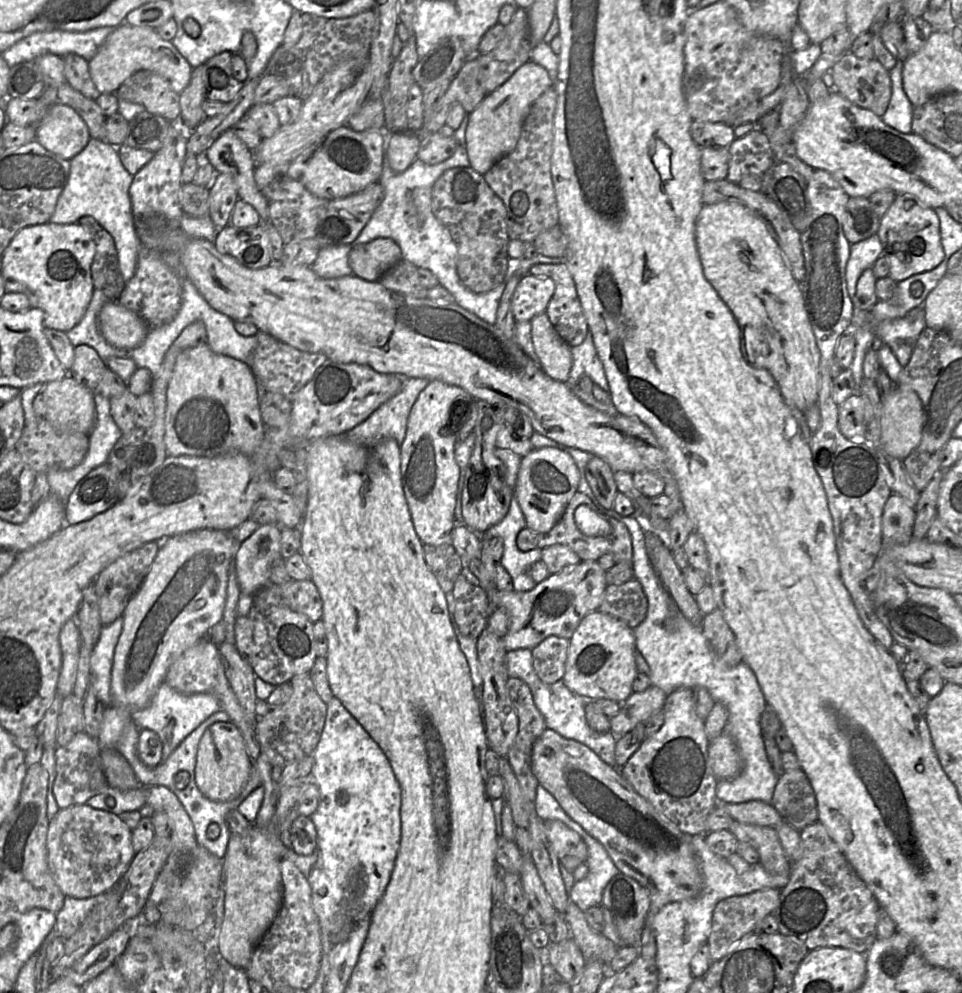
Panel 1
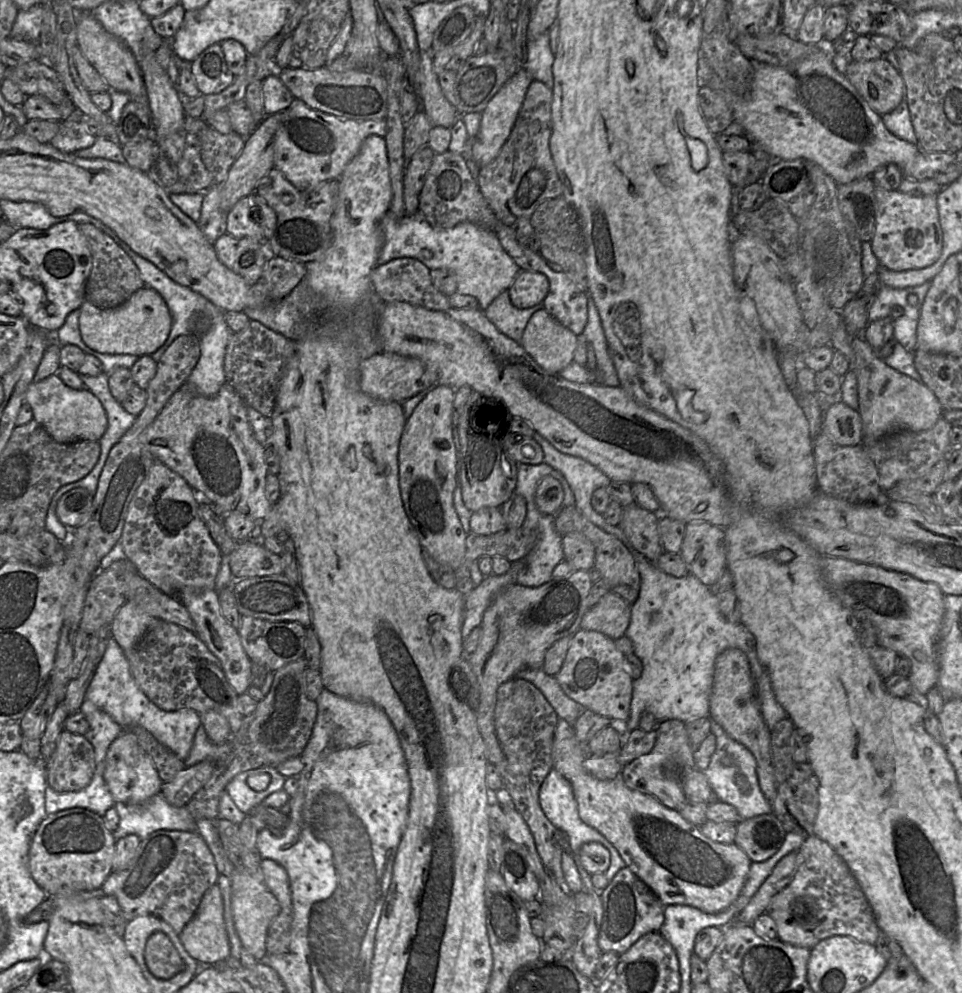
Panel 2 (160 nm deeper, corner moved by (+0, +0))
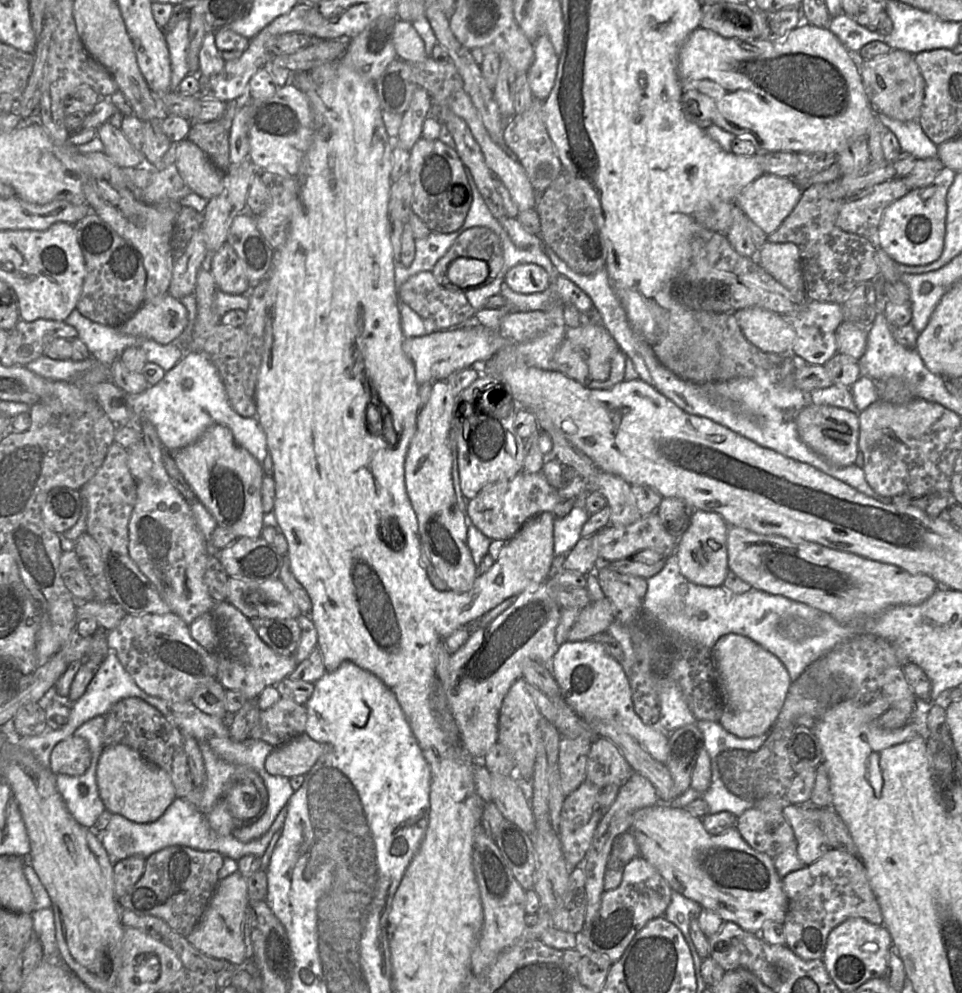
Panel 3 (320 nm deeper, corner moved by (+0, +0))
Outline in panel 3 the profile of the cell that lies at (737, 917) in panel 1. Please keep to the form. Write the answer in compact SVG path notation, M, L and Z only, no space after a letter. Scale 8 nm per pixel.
M786 804L783 814L791 825L797 841L800 860L806 865L819 860L831 849L819 825L808 816L807 805Z

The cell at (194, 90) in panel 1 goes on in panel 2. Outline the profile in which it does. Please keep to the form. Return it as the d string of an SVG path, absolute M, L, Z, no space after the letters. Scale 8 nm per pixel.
M186 116L183 134L197 137L200 156L207 170L213 176L213 185L222 184L234 161L241 153L249 136L234 131L222 134L209 126L203 119Z

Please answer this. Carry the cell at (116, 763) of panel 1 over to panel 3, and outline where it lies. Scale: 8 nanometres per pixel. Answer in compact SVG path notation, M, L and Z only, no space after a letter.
M91 765L80 776L58 774L56 787L73 818L87 828L94 825L105 810L96 782L96 765Z

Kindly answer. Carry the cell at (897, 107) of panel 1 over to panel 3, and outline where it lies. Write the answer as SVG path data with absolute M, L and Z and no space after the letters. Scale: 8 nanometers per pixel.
M882 113L878 116L882 125L897 137L901 152L917 159L938 157L938 146L927 137L918 121L899 121Z

